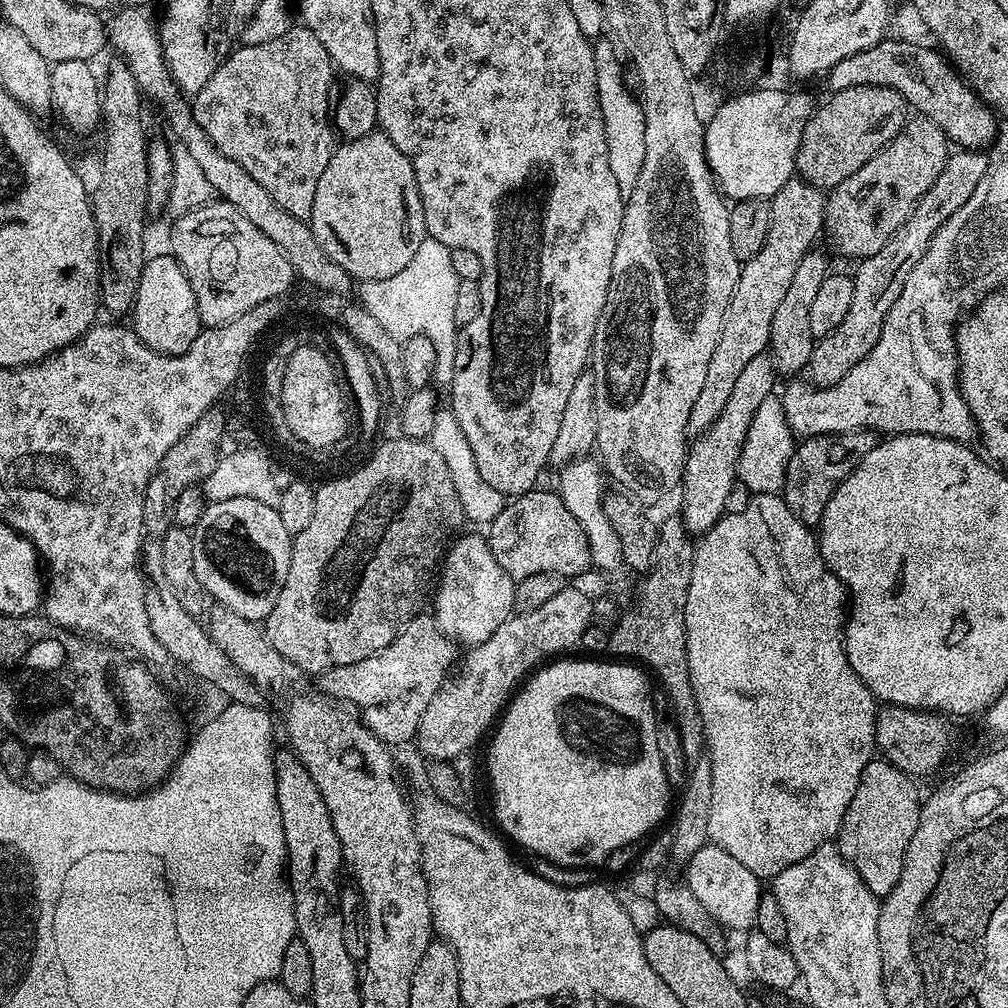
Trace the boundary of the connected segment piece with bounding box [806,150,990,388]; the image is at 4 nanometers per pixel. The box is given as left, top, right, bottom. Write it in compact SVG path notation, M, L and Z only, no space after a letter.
M980 150L953 151L946 166L942 166L942 174L934 178L934 186L930 186L930 190L926 190L924 197L916 203L912 217L894 233L886 246L882 246L882 250L878 250L878 254L867 256L855 265L856 272L852 276L854 299L850 301L846 318L842 318L842 322L838 322L830 334L819 337L812 345L806 376L817 388L829 388L846 378L846 374L850 374L850 370L854 370L854 366L858 366L858 362L862 362L862 358L874 350L882 334L886 314L890 314L890 306L894 306L898 294L902 294L902 286L910 270L918 266L936 231L949 220L954 210L958 210L958 206L965 204L970 194L974 194L974 186L978 186L978 182L982 182L987 174L990 160L984 155Z

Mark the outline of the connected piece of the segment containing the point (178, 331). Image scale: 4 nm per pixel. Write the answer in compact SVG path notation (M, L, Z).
M171 254L156 256L147 261L138 281L138 294L132 303L130 324L136 337L150 350L163 356L181 356L194 346L201 330L198 302L190 286L190 278Z

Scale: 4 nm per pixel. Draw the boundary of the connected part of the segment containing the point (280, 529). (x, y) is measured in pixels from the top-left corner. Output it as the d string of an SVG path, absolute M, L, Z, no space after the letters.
M251 498L211 501L194 529L194 570L198 573L198 582L202 582L205 593L211 599L213 596L219 607L229 608L231 612L247 620L262 622L270 614L270 610L274 610L278 594L282 594L282 586L290 570L293 539L286 526L282 526L282 518L276 508Z

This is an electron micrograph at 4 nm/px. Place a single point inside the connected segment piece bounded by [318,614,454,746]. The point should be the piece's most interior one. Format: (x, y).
(390, 690)

